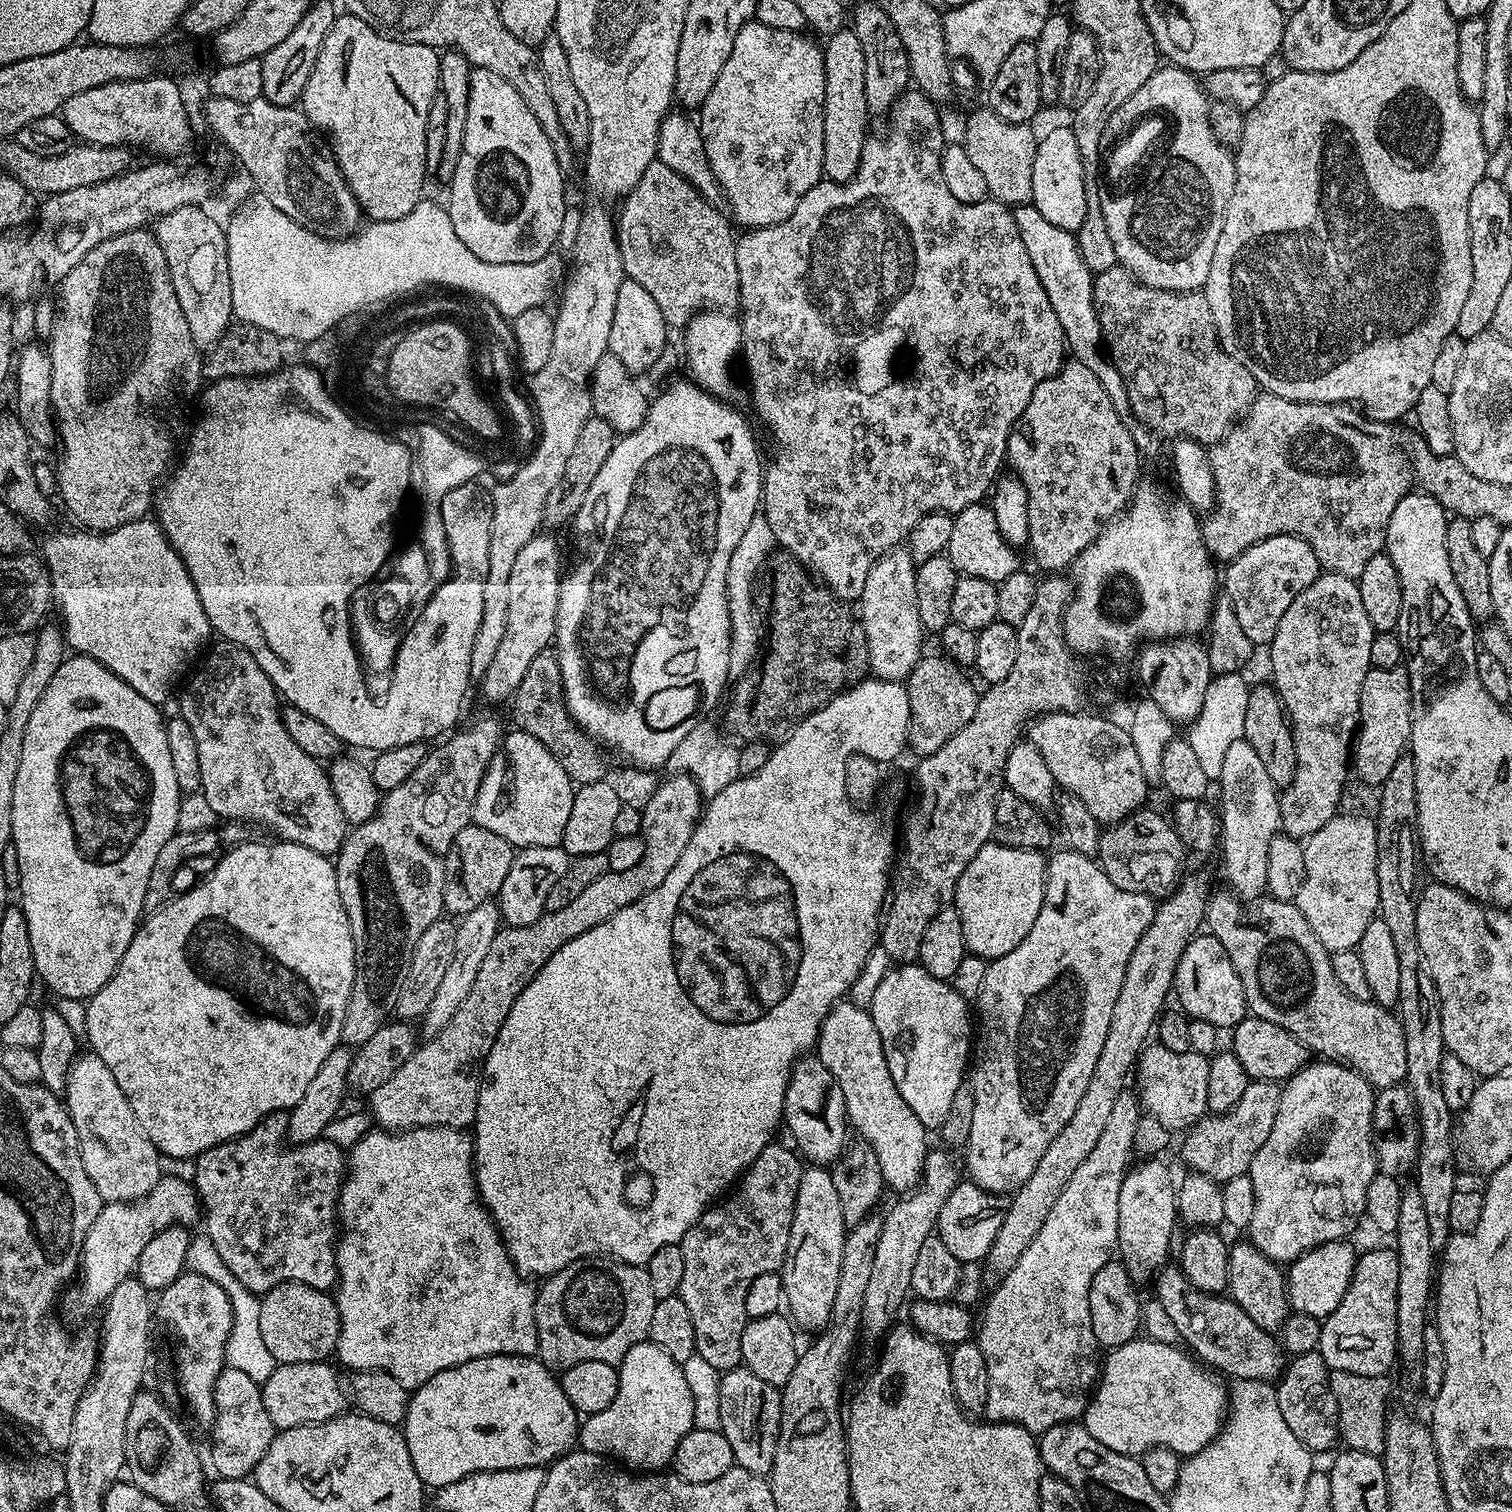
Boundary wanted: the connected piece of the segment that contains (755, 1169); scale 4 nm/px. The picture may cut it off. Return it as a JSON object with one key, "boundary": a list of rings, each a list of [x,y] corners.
{"boundary":[[[779,1142],[767,1144],[739,1177],[731,1195],[704,1211],[679,1242],[684,1273],[678,1295],[694,1321],[696,1355],[706,1358],[721,1374],[742,1364],[742,1330],[749,1322],[746,1290],[750,1290],[750,1282],[758,1274],[780,1272],[788,1256],[794,1202],[805,1169],[801,1157],[788,1148]]]}

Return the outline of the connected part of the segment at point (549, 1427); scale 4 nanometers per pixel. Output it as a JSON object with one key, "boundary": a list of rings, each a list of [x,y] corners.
{"boundary":[[[487,1356],[486,1358],[474,1358],[465,1364],[442,1370],[438,1374],[434,1374],[434,1378],[430,1378],[430,1382],[426,1382],[421,1388],[415,1389],[408,1398],[408,1409],[406,1410],[402,1431],[406,1438],[406,1446],[410,1450],[410,1462],[414,1462],[414,1470],[418,1470],[418,1478],[424,1483],[425,1489],[439,1490],[451,1484],[456,1484],[467,1476],[486,1474],[490,1470],[544,1468],[551,1465],[552,1461],[558,1460],[567,1452],[573,1451],[578,1440],[578,1413],[570,1402],[570,1398],[566,1398],[553,1369],[541,1364],[539,1359],[526,1356]]]}

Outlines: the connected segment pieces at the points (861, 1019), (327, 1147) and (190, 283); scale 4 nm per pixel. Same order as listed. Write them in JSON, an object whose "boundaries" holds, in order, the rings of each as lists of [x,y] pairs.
{"boundaries":[[[[851,1002],[835,1004],[822,1022],[815,1051],[826,1070],[834,1074],[838,1086],[842,1086],[848,1123],[860,1131],[859,1139],[874,1150],[878,1166],[882,1166],[885,1185],[889,1189],[904,1188],[900,1190],[917,1187],[924,1174],[924,1159],[930,1151],[929,1133],[924,1124],[918,1122],[914,1110],[906,1106],[902,1094],[898,1094],[894,1078],[890,1078],[882,1038],[878,1026],[874,1026],[871,1011]]],[[[275,1112],[267,1116],[262,1122],[258,1122],[258,1126],[254,1126],[254,1130],[250,1130],[230,1142],[222,1142],[218,1146],[210,1146],[210,1150],[206,1150],[202,1155],[196,1157],[194,1161],[194,1167],[196,1167],[194,1187],[202,1205],[202,1225],[204,1224],[205,1228],[203,1228],[203,1231],[206,1233],[208,1241],[214,1246],[214,1250],[218,1250],[218,1258],[222,1258],[222,1262],[226,1262],[230,1274],[234,1274],[234,1278],[238,1282],[242,1282],[242,1286],[248,1292],[263,1294],[274,1286],[285,1284],[286,1282],[298,1282],[299,1284],[305,1284],[311,1288],[328,1292],[335,1289],[337,1282],[336,1241],[338,1239],[338,1205],[342,1199],[342,1189],[346,1184],[346,1152],[345,1149],[340,1149],[334,1141],[328,1140],[329,1138],[311,1140],[306,1146],[306,1152],[308,1152],[308,1172],[300,1172],[304,1168],[305,1149],[286,1142],[287,1134],[288,1112]]],[[[182,206],[155,221],[158,246],[166,254],[170,266],[170,282],[178,294],[178,306],[186,314],[190,338],[201,353],[211,353],[216,343],[234,323],[232,291],[230,290],[230,262],[228,261],[228,233],[210,213],[200,206]]]]}

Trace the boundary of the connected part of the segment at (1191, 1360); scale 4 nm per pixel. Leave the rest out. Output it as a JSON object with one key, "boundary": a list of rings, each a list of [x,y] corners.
{"boundary":[[[1147,1338],[1125,1339],[1119,1348],[1111,1349],[1103,1361],[1094,1395],[1082,1417],[1084,1429],[1098,1438],[1102,1446],[1123,1456],[1140,1458],[1149,1448],[1169,1448],[1181,1458],[1193,1456],[1220,1435],[1228,1415],[1230,1394],[1218,1379],[1213,1371],[1183,1347]]]}

